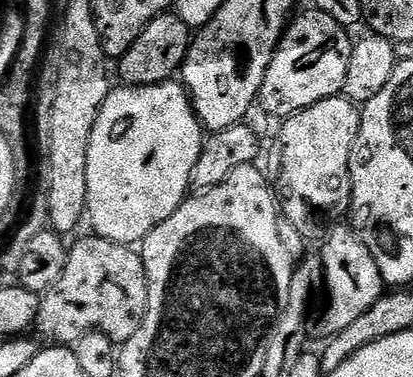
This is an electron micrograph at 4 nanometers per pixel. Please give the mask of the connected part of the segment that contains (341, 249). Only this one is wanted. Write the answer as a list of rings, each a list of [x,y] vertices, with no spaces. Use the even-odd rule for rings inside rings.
[[[343,228],[332,229],[321,245],[327,310],[323,313],[323,322],[320,323],[319,329],[327,339],[345,331],[345,327],[352,325],[356,319],[361,319],[361,315],[365,315],[365,311],[369,311],[373,303],[381,300],[385,292],[383,276],[369,247],[354,228]]]

